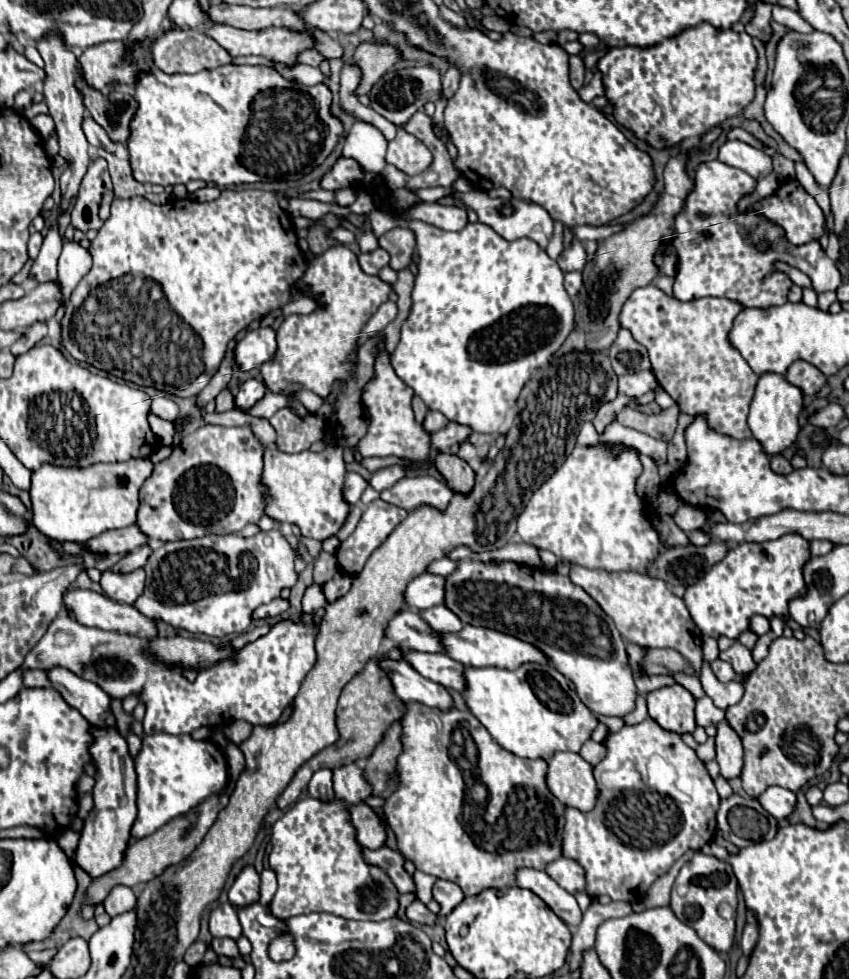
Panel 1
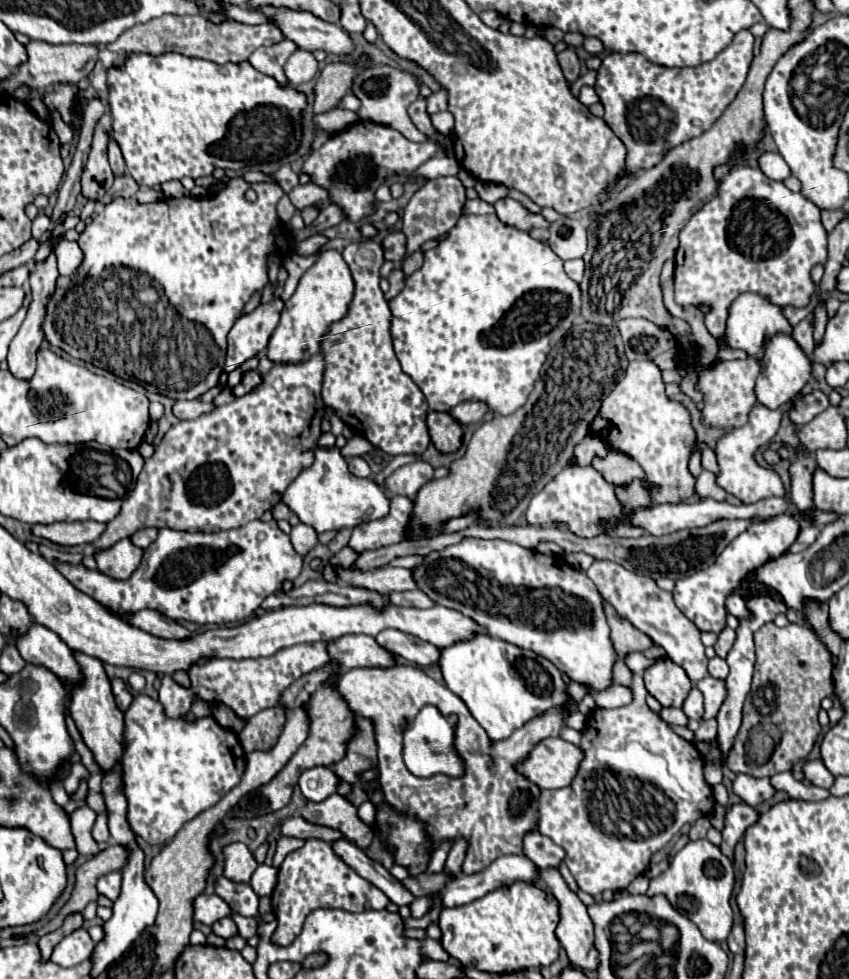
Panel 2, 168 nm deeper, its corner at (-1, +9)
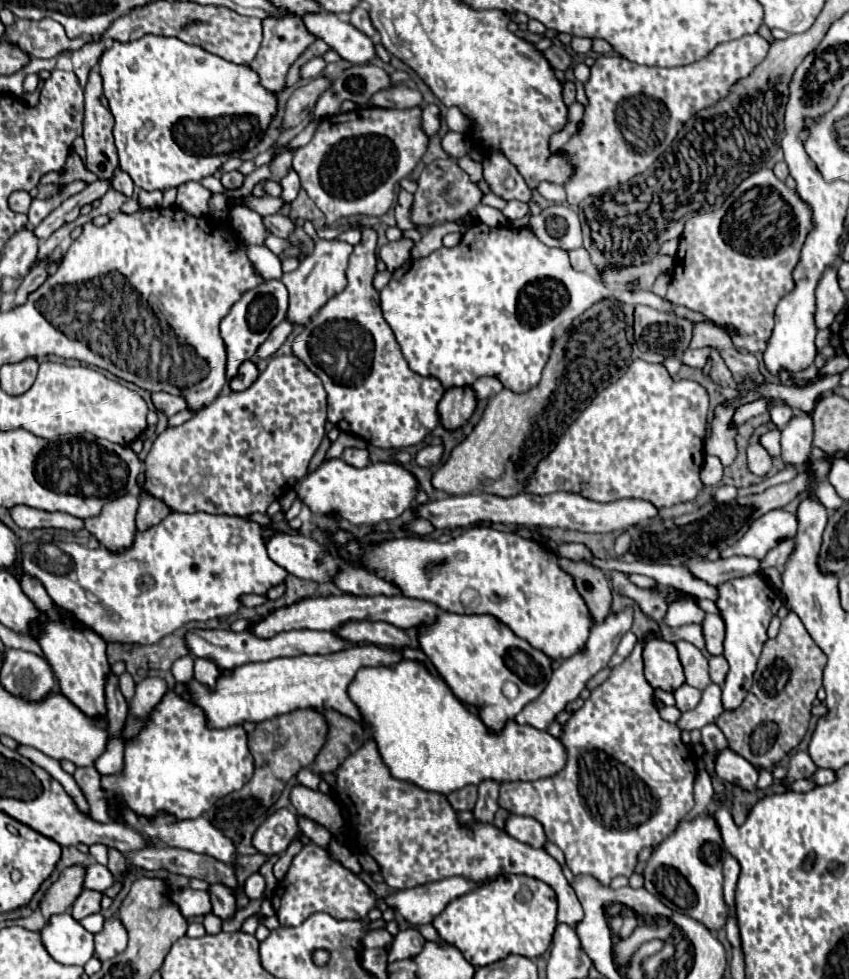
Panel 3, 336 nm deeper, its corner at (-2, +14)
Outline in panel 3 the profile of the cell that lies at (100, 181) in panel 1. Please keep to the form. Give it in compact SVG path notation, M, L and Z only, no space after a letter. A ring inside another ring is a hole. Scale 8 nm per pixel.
M91 71L85 87L85 121L83 139L87 147L85 167L97 175L97 179L111 179L117 167L117 149L113 143L113 115L101 105L101 75Z

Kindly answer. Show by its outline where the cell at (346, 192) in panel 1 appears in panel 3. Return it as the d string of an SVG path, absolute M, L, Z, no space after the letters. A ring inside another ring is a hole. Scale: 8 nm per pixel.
M305 221L303 230L309 237L315 239L315 251L311 255L307 255L299 267L293 273L285 273L283 275L283 283L289 289L289 311L287 317L289 321L293 321L293 325L305 325L311 321L311 317L315 317L325 301L329 301L329 297L335 297L337 293L341 293L341 289L345 289L345 271L347 271L347 259L353 251L353 247L349 243L343 241L325 241L319 239L316 229L310 221Z

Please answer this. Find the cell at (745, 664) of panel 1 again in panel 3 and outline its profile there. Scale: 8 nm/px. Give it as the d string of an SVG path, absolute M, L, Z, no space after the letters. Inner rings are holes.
M707 615L703 621L703 633L707 641L707 651L711 655L723 655L723 641L725 641L725 623L719 615Z

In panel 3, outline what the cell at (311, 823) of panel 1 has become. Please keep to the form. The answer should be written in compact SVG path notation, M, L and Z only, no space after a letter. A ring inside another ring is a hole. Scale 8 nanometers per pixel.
M307 843L291 861L287 875L277 883L271 897L275 915L281 925L297 927L309 915L325 911L335 919L365 919L377 905L375 893L339 861L335 861L327 849Z

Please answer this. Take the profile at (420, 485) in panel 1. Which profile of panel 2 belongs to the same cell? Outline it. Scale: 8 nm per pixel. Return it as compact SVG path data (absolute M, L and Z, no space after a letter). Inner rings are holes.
M416 460L412 464L400 466L398 470L392 472L390 478L386 478L384 486L388 492L392 494L400 494L400 496L414 496L426 482L430 482L434 476L434 468L424 462L424 460Z

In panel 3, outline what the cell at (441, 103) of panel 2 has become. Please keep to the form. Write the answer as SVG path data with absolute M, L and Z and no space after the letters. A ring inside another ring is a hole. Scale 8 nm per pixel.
M429 103L423 107L423 131L431 137L433 133L439 131L441 125L441 113L435 103Z

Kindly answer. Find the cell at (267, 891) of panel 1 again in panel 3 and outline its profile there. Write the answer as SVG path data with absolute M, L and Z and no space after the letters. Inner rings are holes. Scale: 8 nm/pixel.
M253 873L245 881L245 895L249 899L259 899L265 891L265 877L261 873Z

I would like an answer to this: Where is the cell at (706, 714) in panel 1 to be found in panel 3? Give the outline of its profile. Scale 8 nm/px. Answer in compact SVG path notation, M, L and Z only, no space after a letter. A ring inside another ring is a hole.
M685 683L685 685L681 685L675 691L675 701L677 701L677 709L689 711L689 709L693 709L701 701L701 691L699 689L693 689L691 685Z

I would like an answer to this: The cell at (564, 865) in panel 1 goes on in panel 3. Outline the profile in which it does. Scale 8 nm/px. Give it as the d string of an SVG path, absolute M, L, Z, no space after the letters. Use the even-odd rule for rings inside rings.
M511 815L505 823L505 831L511 833L517 841L525 841L527 845L533 845L535 849L543 849L547 843L547 835L543 833L541 823L533 817Z

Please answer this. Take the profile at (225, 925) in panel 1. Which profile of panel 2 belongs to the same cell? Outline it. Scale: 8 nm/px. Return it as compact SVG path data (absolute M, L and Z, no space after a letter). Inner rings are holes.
M200 894L194 898L194 920L202 924L214 924L216 920L230 916L228 904L216 894Z

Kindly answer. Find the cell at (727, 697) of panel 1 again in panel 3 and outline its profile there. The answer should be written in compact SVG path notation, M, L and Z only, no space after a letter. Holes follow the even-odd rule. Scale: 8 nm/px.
M707 685L707 689L703 691L703 697L699 701L699 705L687 713L681 715L679 719L679 729L701 729L709 723L715 723L715 719L723 713L723 705L721 705L721 687L719 685Z

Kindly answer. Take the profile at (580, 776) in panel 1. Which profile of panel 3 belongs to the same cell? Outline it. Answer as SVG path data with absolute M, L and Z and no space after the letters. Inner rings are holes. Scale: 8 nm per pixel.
M403 659L403 661L397 663L395 667L367 667L367 669L359 669L355 681L349 685L349 697L351 697L353 703L361 709L365 721L369 721L369 725L371 725L371 735L373 735L373 739L377 741L381 759L383 759L383 763L389 767L391 775L397 777L397 779L415 783L417 787L421 787L421 789L425 789L425 791L435 791L435 793L447 795L447 793L451 793L451 791L455 791L455 789L465 787L467 783L475 783L475 785L477 785L477 783L483 781L483 779L495 779L495 781L499 781L499 783L501 783L501 781L537 781L537 779L541 779L541 777L553 777L553 773L559 773L559 771L565 767L565 747L561 745L561 741L559 741L557 737L549 735L547 731L539 731L539 729L535 729L535 727L531 727L531 725L517 725L515 721L509 721L509 723L505 725L505 729L503 729L501 733L497 733L497 735L495 735L495 733L489 733L487 727L483 725L483 721L481 721L477 715L473 715L473 713L451 693L451 689L445 685L445 681L443 681L441 677L437 677L437 675L431 675L431 673L427 671L427 667L425 667L423 663L419 663L419 661Z

